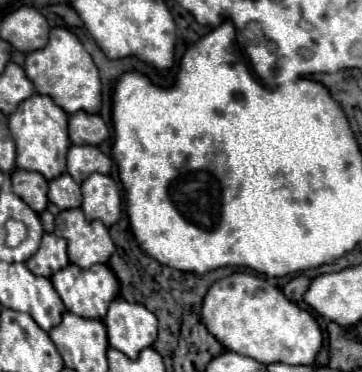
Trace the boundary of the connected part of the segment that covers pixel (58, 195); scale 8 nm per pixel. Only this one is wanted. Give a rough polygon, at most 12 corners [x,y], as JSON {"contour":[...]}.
{"contour":[[70,174],[50,182],[48,200],[60,210],[80,208],[80,186]]}

